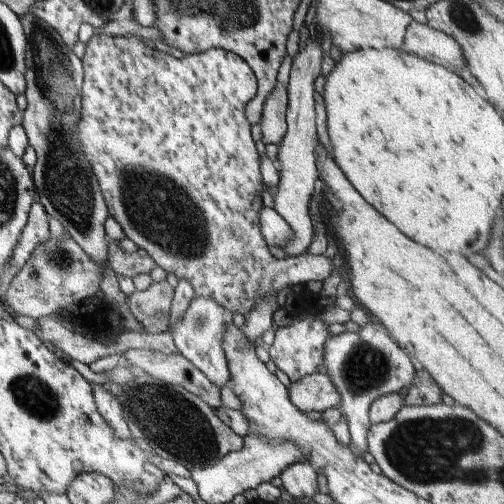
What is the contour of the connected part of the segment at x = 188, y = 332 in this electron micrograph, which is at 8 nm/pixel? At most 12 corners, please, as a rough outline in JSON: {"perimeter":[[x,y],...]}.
{"perimeter":[[195,296],[172,328],[176,348],[228,385],[224,332],[233,314]]}

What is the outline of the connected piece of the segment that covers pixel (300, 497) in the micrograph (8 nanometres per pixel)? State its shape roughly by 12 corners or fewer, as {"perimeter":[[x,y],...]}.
{"perimeter":[[306,461],[280,472],[282,489],[310,501],[320,488]]}

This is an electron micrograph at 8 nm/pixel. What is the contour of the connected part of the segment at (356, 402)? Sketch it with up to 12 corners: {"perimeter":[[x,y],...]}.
{"perimeter":[[376,321],[331,335],[322,370],[342,396],[354,456],[371,404],[416,378]]}

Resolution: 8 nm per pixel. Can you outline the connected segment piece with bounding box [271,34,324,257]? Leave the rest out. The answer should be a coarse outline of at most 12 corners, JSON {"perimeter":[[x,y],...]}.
{"perimeter":[[320,34],[300,45],[287,86],[273,209],[305,253],[315,229],[308,206],[318,180],[314,82]]}

